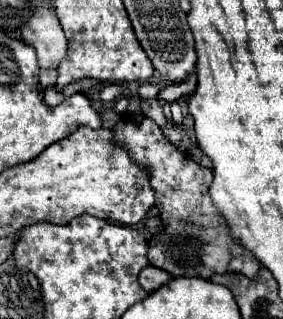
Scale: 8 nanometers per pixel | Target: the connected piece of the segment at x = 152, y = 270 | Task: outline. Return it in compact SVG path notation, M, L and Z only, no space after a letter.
M146 267L146 269L140 271L140 285L142 285L148 293L160 289L160 287L166 285L170 279L172 279L172 275L168 275L166 271L160 271L160 269L156 269L156 267Z

